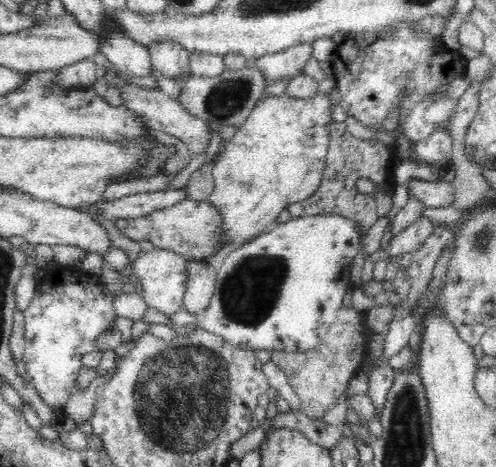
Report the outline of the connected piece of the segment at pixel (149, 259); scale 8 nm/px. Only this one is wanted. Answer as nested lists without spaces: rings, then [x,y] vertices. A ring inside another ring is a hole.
[[[163,248],[140,252],[137,259],[131,263],[132,273],[142,283],[143,299],[148,307],[157,309],[166,316],[173,315],[184,305],[184,295],[187,283],[187,259],[178,253]]]

